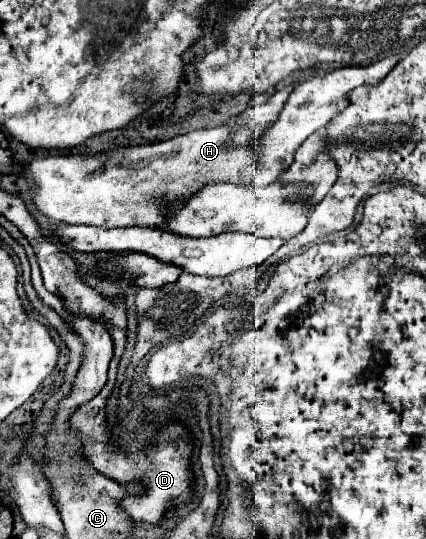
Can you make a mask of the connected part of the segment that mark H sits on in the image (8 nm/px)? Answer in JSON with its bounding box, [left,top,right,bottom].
[26,55,402,229]

